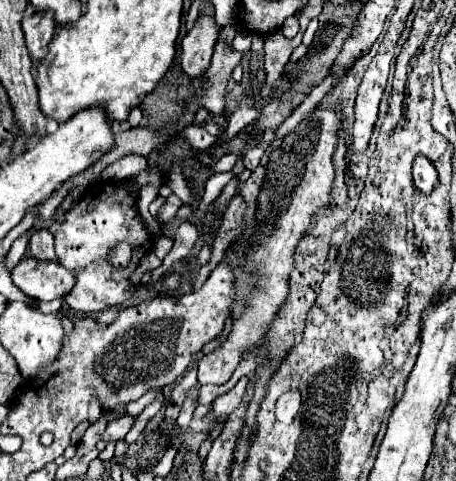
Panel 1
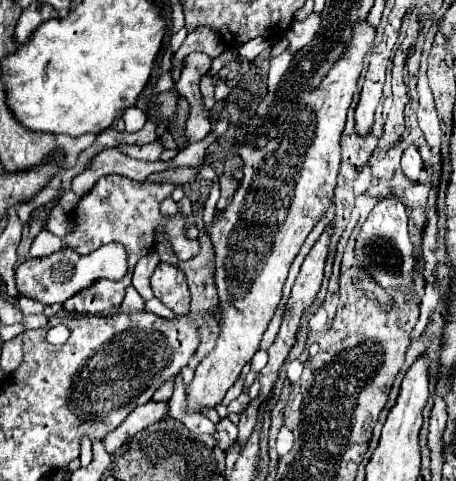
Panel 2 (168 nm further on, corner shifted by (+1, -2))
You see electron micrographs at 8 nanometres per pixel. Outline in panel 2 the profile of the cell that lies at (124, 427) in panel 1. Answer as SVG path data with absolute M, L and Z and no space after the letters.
M146 402L142 406L136 406L126 420L110 434L106 434L104 448L108 454L114 454L118 448L122 448L134 434L138 434L142 428L148 428L150 424L158 422L160 418L164 418L168 414L168 402Z

